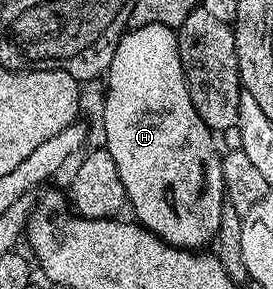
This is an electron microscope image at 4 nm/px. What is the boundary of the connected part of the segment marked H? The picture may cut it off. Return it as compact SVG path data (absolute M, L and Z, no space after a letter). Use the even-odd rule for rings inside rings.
M142 25L125 30L120 44L114 49L114 57L110 61L106 72L108 79L108 92L104 95L104 143L103 146L110 153L114 165L120 174L120 180L124 185L127 202L130 204L130 211L134 214L135 222L141 227L153 231L157 237L166 240L172 247L186 247L189 249L204 249L208 242L210 244L217 238L219 223L222 221L222 209L226 204L226 192L224 190L224 174L222 173L222 155L216 152L214 132L208 128L198 117L198 109L190 101L188 92L188 80L182 69L180 60L180 46L176 40L177 32L166 25Z

